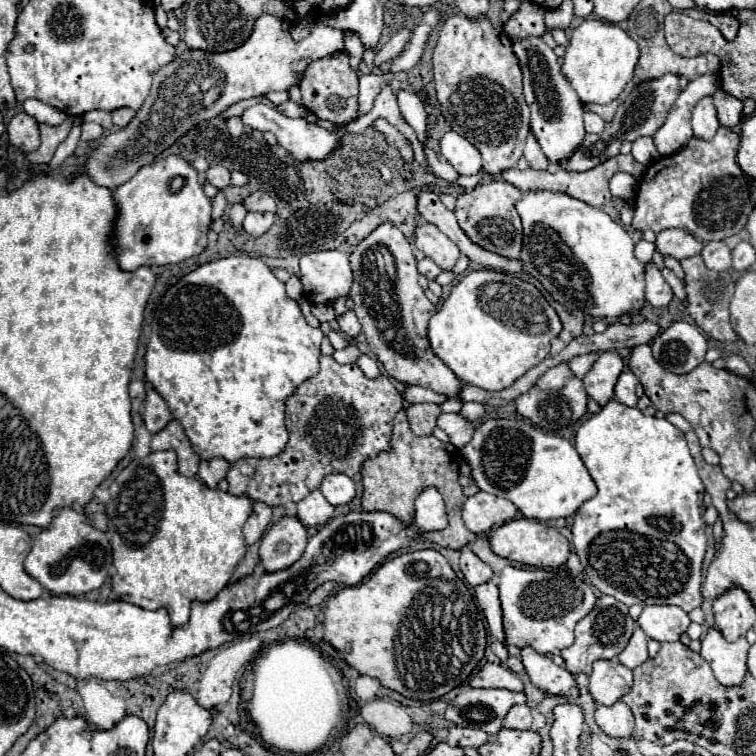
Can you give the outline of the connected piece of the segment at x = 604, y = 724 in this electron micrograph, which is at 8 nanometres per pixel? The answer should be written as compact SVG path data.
M618 700L612 706L596 706L596 724L612 738L628 738L634 734L634 716L628 706Z

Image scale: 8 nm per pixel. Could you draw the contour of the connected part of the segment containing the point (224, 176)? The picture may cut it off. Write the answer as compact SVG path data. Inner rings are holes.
M210 166L206 170L206 178L216 188L228 188L230 186L230 172L224 166Z

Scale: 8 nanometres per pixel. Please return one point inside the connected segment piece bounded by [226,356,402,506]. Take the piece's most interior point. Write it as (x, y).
(349, 421)

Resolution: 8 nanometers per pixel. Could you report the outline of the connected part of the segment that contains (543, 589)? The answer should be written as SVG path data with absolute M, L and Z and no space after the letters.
M506 566L500 574L498 588L508 644L518 648L530 644L536 652L542 654L560 654L560 650L570 646L574 642L576 622L582 620L596 604L592 586L588 586L584 580L572 578L564 568L526 570Z

